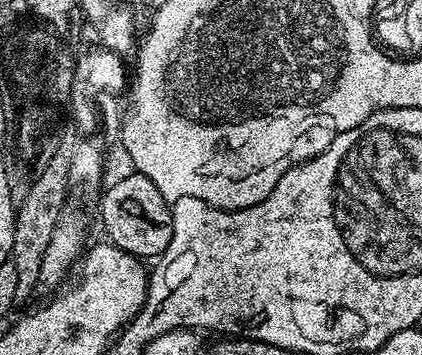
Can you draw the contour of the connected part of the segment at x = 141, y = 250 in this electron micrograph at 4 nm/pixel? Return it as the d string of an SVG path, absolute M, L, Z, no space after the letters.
M140 174L117 180L101 196L101 224L108 243L138 258L163 255L173 237L173 213L170 201L159 194L155 182Z

